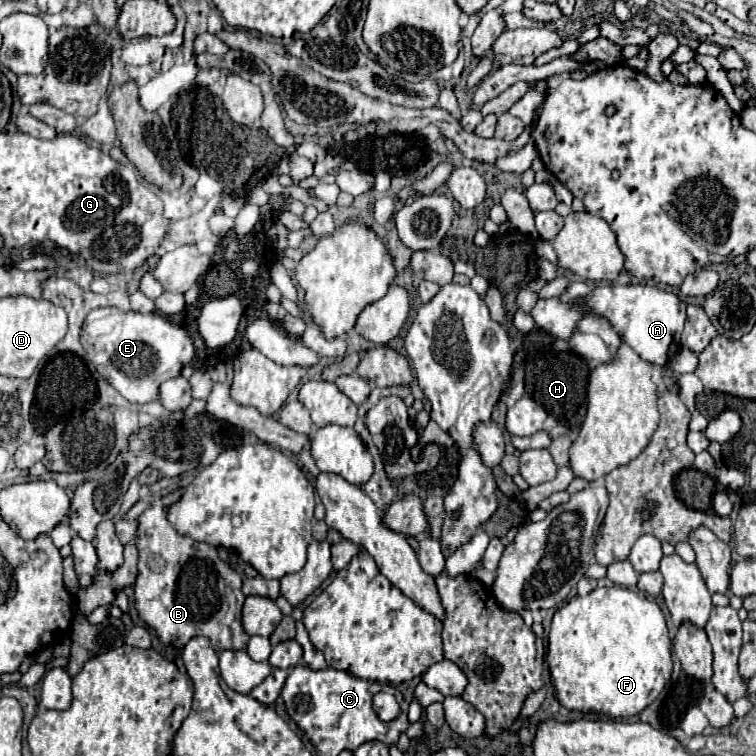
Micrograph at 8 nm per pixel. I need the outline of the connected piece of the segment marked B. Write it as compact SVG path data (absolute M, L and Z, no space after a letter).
M183 488L161 496L137 520L139 528L135 546L139 550L139 574L133 590L139 618L157 632L161 642L177 648L183 648L193 636L205 636L217 652L245 650L249 636L243 632L241 622L233 622L231 626L221 624L221 618L229 608L225 596L229 590L239 596L241 606L243 576L231 570L229 564L219 558L213 546L189 540L187 536L181 536L169 528L169 522L165 520L165 506L177 502L181 494Z

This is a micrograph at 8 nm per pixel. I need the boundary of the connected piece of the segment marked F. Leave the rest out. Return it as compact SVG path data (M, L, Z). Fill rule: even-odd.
M623 586L597 588L587 596L575 596L561 606L551 620L549 632L549 672L561 706L579 712L601 712L611 718L627 718L645 710L671 678L671 640L663 610L647 596Z

